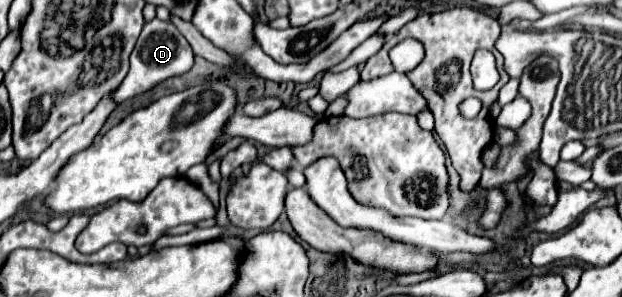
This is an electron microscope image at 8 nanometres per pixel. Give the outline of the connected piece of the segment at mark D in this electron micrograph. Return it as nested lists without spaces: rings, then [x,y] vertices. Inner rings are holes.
[[[158,18],[146,22],[142,28],[142,34],[140,34],[140,38],[130,54],[130,72],[124,78],[124,82],[112,92],[112,100],[116,104],[122,104],[124,100],[154,88],[158,82],[170,78],[170,76],[184,74],[186,70],[192,68],[192,64],[194,64],[192,58],[194,56],[192,56],[190,44],[186,42],[186,38],[178,32],[178,28],[172,22],[164,22]]]

